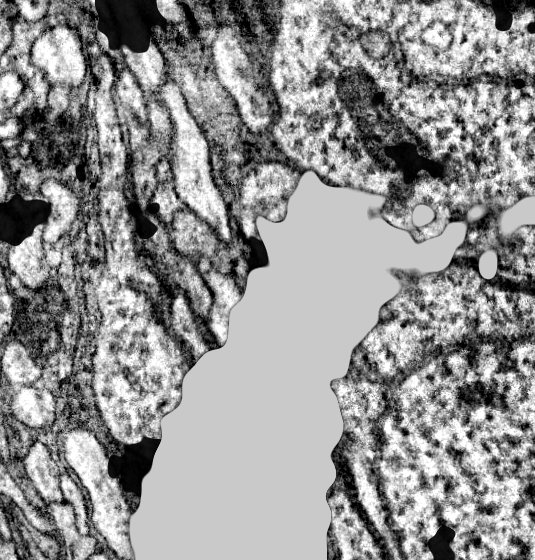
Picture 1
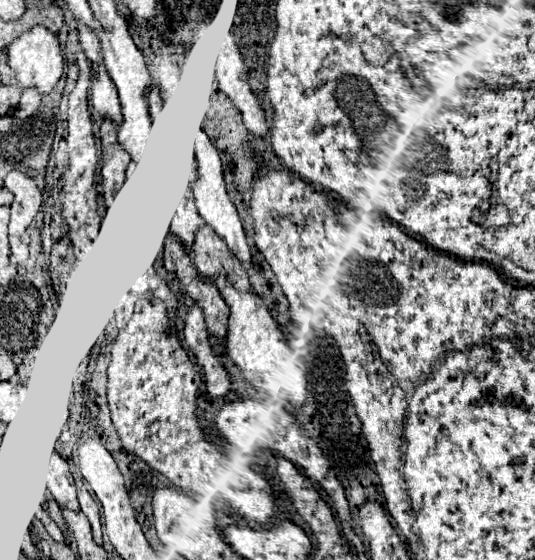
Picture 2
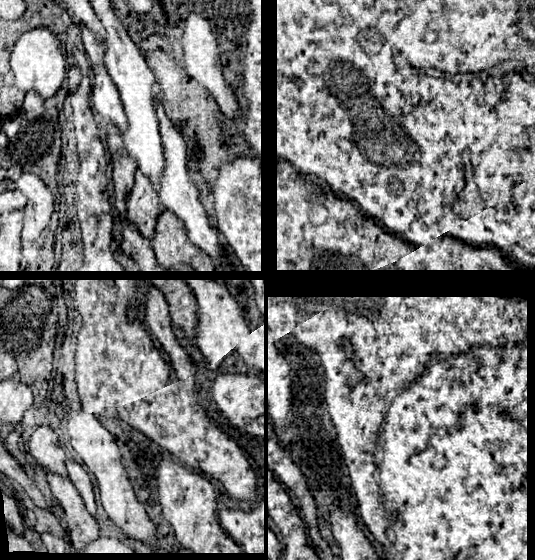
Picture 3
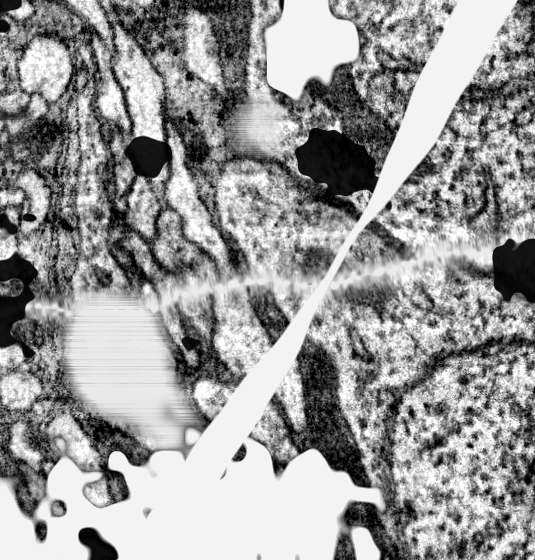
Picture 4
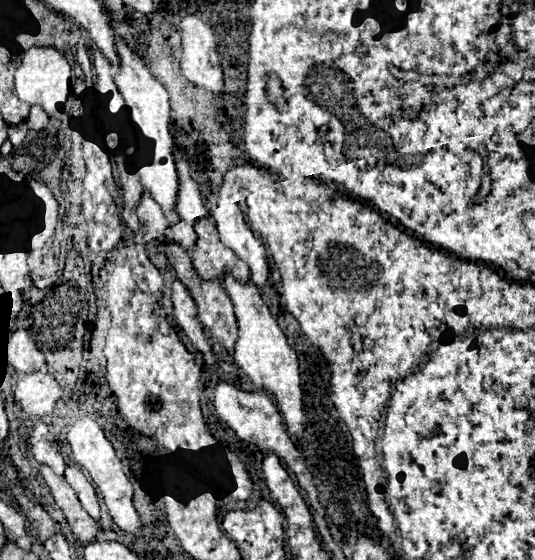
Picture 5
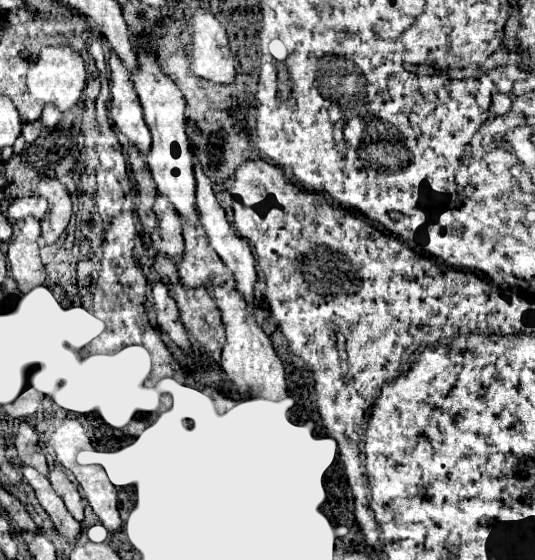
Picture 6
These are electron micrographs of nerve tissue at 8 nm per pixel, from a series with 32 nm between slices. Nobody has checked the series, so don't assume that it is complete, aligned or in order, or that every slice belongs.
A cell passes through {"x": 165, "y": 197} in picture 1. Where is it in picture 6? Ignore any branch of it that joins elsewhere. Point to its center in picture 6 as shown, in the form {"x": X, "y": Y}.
{"x": 168, "y": 239}

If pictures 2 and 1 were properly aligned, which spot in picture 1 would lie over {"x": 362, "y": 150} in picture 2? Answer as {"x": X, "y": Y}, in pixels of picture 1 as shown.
{"x": 361, "y": 143}

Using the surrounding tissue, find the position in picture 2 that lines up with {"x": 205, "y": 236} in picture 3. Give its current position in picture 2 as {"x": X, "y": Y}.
{"x": 243, "y": 252}

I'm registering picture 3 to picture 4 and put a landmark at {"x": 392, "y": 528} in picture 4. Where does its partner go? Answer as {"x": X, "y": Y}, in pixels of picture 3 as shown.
{"x": 379, "y": 533}

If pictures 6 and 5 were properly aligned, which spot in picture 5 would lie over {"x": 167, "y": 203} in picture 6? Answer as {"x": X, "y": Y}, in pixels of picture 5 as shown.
{"x": 153, "y": 207}

